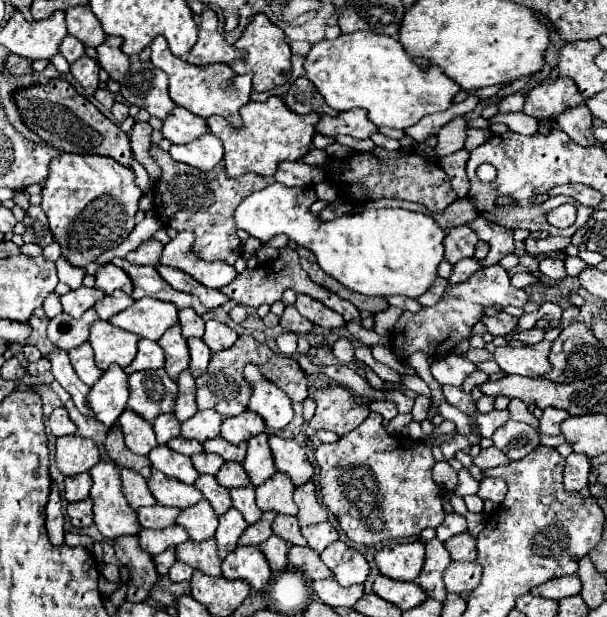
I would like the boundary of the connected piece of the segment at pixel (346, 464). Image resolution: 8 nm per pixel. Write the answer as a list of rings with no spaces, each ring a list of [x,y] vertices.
[[[371,412],[361,426],[353,432],[341,436],[333,444],[323,444],[315,450],[315,460],[319,464],[319,486],[323,494],[323,504],[331,514],[337,516],[341,532],[355,544],[373,546],[393,538],[419,538],[425,528],[437,528],[443,518],[443,488],[431,480],[431,470],[435,460],[431,448],[419,440],[393,438],[385,432],[381,414]]]

